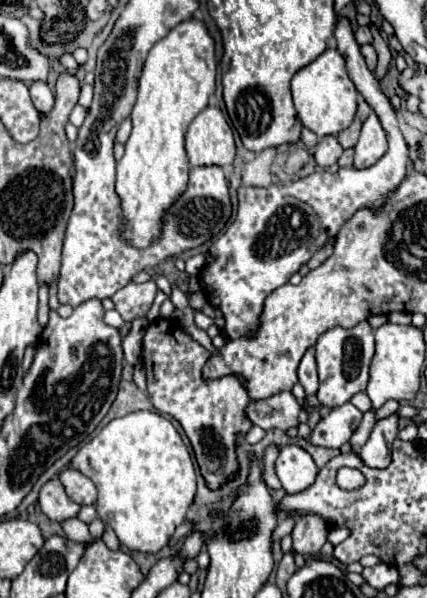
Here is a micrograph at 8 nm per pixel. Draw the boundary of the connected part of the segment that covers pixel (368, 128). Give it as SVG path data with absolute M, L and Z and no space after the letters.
M371 114L361 130L359 142L355 144L355 168L373 166L387 152L387 138L375 114Z

